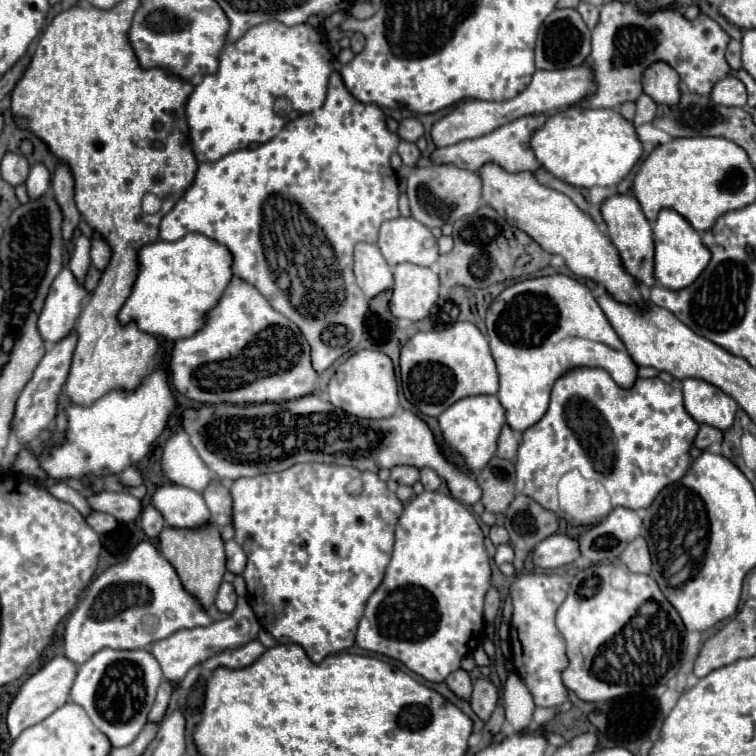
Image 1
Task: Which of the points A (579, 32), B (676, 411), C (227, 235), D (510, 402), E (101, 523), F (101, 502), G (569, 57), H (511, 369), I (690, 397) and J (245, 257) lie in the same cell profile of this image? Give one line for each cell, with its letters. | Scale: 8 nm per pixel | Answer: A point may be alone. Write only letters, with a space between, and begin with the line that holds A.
A G
B
C J
D H
E
F
I

